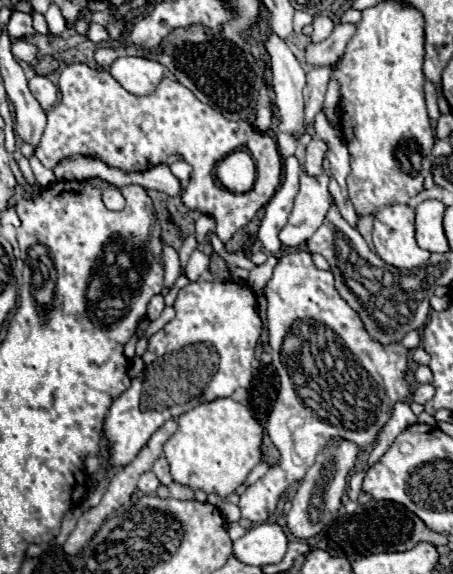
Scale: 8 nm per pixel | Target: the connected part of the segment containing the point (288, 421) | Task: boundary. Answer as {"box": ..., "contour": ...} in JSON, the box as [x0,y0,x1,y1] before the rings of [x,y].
{"box":[240,252,410,524],"contour":[[[292,252],[278,258],[274,266],[274,274],[264,288],[268,298],[268,332],[270,332],[270,348],[272,348],[272,364],[280,376],[280,394],[274,402],[274,408],[268,418],[268,434],[274,446],[280,452],[278,466],[270,468],[256,484],[248,486],[240,496],[242,518],[260,524],[270,518],[276,510],[278,498],[292,484],[298,482],[300,476],[314,464],[316,452],[328,444],[332,436],[348,436],[348,440],[356,440],[360,448],[370,446],[382,426],[388,422],[392,404],[404,400],[410,394],[410,386],[406,384],[406,368],[408,368],[408,350],[402,344],[382,346],[370,340],[360,324],[360,318],[336,292],[332,284],[332,272],[318,270],[308,252]]]}

